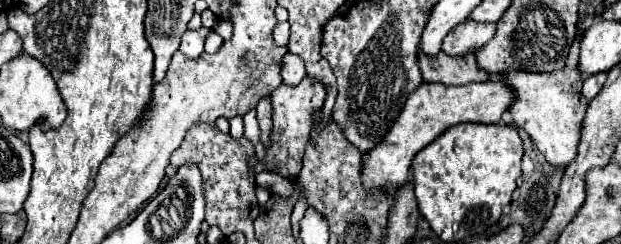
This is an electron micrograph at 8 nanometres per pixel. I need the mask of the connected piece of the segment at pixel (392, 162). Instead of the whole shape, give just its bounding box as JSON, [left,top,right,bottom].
[362,81,516,191]

